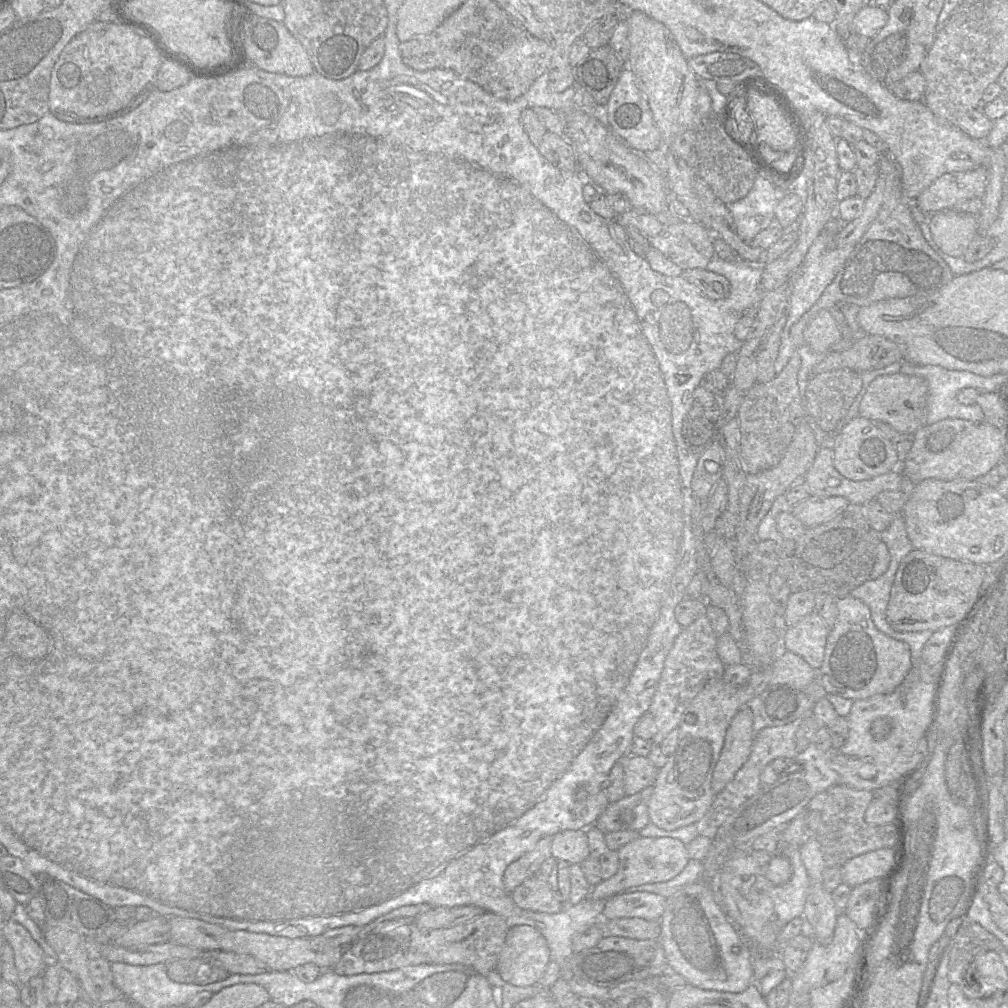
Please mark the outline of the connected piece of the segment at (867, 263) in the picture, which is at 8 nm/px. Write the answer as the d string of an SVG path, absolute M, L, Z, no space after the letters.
M890 152L879 153L879 176L884 179L883 203L875 220L854 246L843 268L825 288L814 305L792 325L790 338L797 346L806 344L804 331L821 310L854 304L869 306L889 298L930 295L947 285L953 273L942 257L927 243L912 217L912 202L902 191L901 168Z

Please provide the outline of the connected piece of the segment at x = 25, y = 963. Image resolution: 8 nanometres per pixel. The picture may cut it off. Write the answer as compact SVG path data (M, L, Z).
M7 918L3 934L6 943L11 946L14 952L19 985L24 985L31 978L41 975L48 965L48 960L29 931L12 918Z

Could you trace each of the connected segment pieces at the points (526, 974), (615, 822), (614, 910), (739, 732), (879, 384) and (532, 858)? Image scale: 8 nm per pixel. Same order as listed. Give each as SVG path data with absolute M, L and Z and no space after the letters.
M518 925L509 929L499 955L496 970L514 986L538 984L550 962L550 949L540 931Z
M653 785L609 803L592 826L598 828L603 834L628 830L639 832L650 823L648 802L652 792Z
M622 892L606 900L603 920L640 917L660 921L665 910L665 897L651 892Z
M750 707L741 708L733 717L712 776L711 787L715 795L725 788L749 758L760 727L766 726L757 724Z
M901 372L881 375L868 386L861 400L858 414L873 422L883 422L900 433L914 434L927 425L928 391L928 383L922 377Z
M544 836L533 850L510 863L503 874L504 888L511 893L526 879L537 875L541 864L551 856L553 836Z

